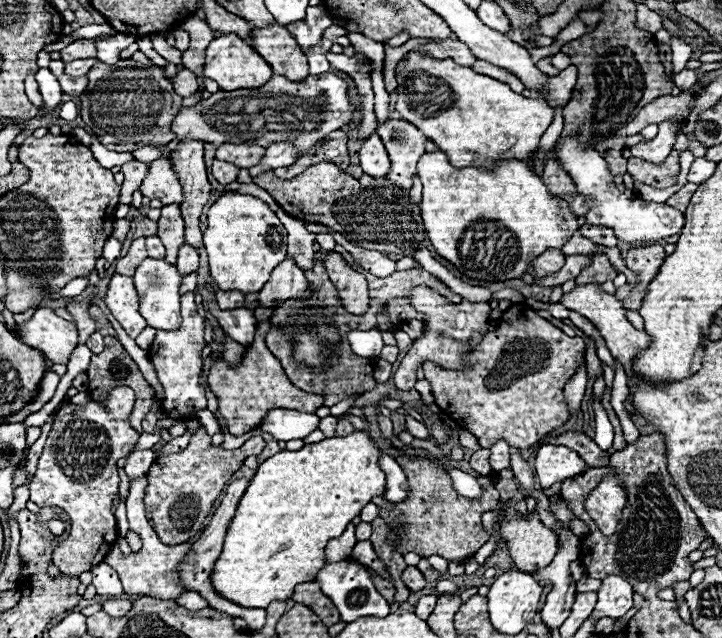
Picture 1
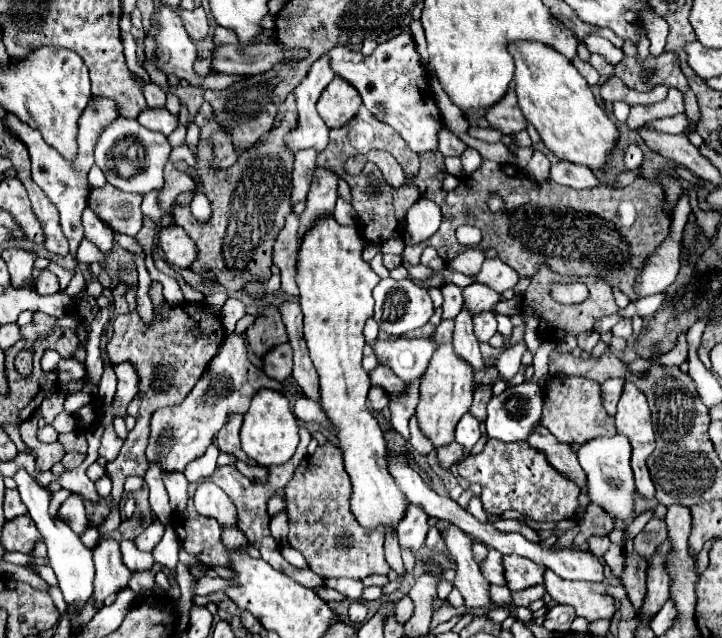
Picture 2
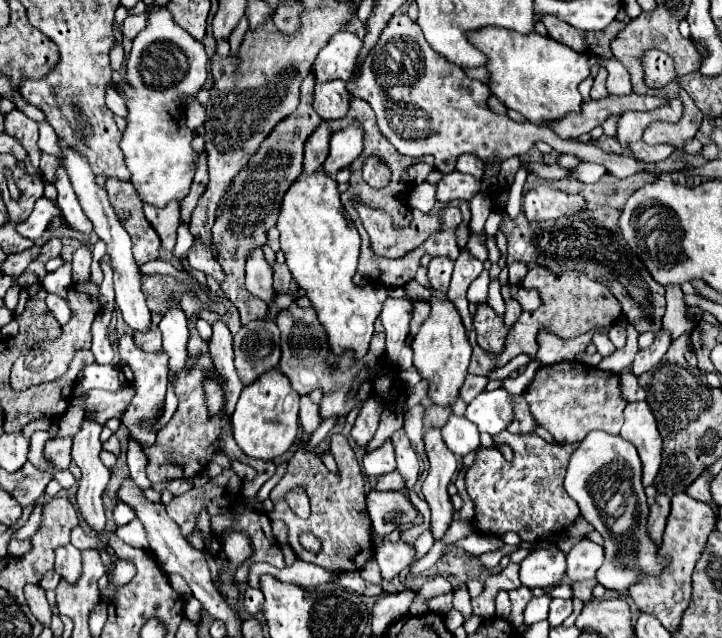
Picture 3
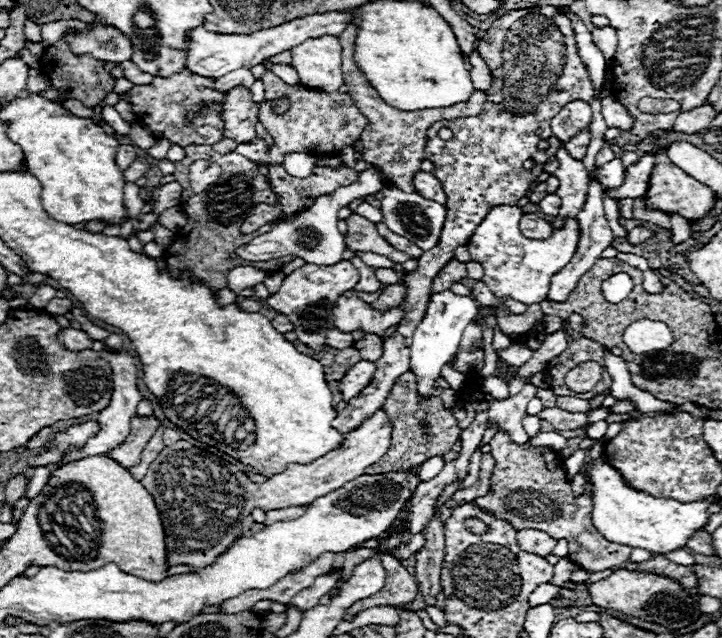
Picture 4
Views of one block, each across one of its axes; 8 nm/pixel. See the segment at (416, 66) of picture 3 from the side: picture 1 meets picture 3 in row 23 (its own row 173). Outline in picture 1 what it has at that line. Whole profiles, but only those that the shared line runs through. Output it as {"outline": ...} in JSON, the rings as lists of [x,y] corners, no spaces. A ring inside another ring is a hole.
{"outline":[[[386,120],[376,128],[376,134],[382,138],[392,160],[392,170],[386,178],[396,182],[396,186],[408,194],[412,188],[412,176],[416,176],[416,164],[426,152],[426,136],[406,120]]]}

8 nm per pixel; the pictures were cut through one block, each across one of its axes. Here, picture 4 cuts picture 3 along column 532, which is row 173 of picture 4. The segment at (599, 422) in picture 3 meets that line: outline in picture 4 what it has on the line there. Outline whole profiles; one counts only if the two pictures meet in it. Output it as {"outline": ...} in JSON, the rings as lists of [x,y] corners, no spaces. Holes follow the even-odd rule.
{"outline":[[[350,22],[348,28],[338,36],[340,44],[344,48],[342,52],[342,68],[344,68],[344,84],[348,86],[348,94],[352,96],[356,108],[368,118],[368,126],[362,132],[362,160],[372,164],[380,174],[382,180],[386,182],[386,186],[396,186],[404,192],[416,192],[412,178],[416,172],[420,172],[422,160],[424,160],[424,148],[428,142],[428,128],[438,122],[438,120],[452,120],[458,116],[458,112],[464,112],[464,116],[474,116],[482,110],[482,104],[486,102],[486,92],[482,90],[474,90],[474,94],[470,96],[468,104],[460,104],[460,106],[452,106],[452,108],[428,108],[428,110],[414,110],[414,112],[406,112],[406,110],[398,110],[388,106],[378,92],[368,84],[364,72],[356,66],[354,62],[354,48],[356,48],[356,36],[358,36],[358,28]]]}

